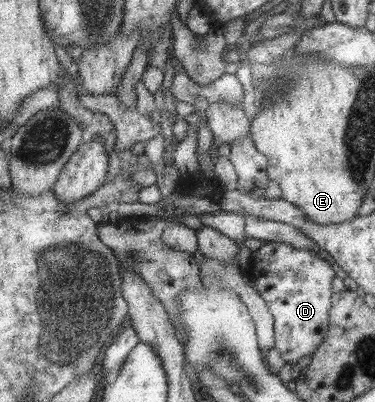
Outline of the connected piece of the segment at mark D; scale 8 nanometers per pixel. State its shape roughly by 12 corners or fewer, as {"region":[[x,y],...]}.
{"region":[[269,242],[242,270],[287,366],[330,325],[331,265]]}

